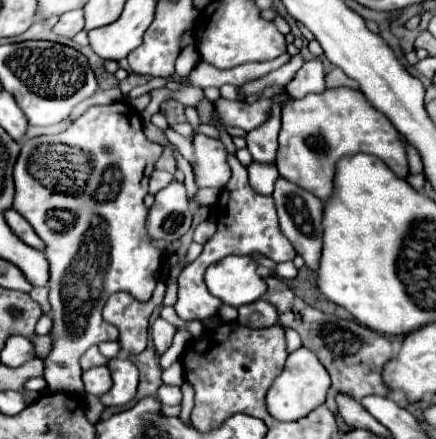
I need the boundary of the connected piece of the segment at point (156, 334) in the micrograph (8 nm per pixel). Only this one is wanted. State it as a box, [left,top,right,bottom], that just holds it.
[152,318,176,354]

